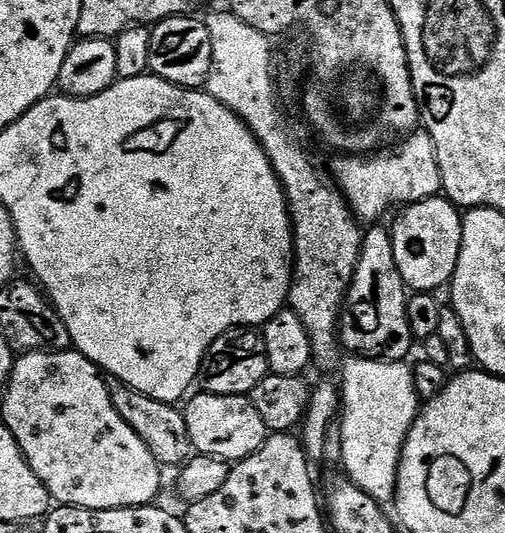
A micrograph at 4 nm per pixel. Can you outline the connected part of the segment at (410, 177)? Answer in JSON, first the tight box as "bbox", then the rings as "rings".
{"bbox":[330,129,442,225],"rings":[[[424,129],[415,130],[405,136],[397,147],[398,155],[370,153],[363,157],[343,154],[335,158],[338,160],[330,167],[331,173],[334,174],[333,182],[342,192],[345,206],[350,206],[355,217],[363,219],[366,225],[377,224],[381,220],[378,218],[389,207],[398,209],[403,205],[419,203],[425,199],[435,198],[442,191],[436,145],[428,132]]]}

